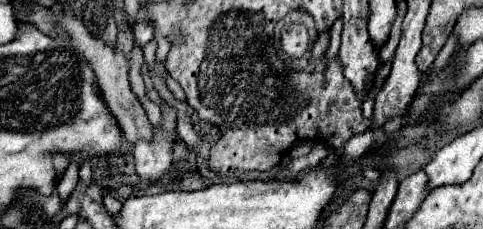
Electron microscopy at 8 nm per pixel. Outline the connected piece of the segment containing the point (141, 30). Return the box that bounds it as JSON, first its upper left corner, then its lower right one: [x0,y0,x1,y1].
[134,17,154,45]

